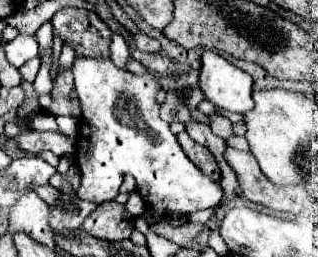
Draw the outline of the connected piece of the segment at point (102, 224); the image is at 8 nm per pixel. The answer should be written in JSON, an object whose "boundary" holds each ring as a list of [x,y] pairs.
{"boundary":[[[113,200],[99,204],[83,222],[83,230],[95,234],[101,240],[125,240],[131,236],[133,228],[135,218],[123,204],[117,204]]]}

